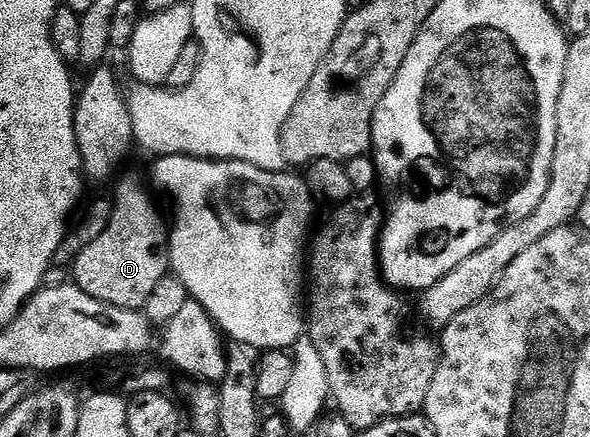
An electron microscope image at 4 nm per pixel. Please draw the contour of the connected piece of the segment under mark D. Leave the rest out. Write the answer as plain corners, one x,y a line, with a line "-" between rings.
121,178
114,183
115,198
111,202
109,224
105,232
101,232
101,236
75,258
73,282
81,292
105,304
142,311
149,296
153,296
153,288
157,288
157,284
169,274
167,226
150,192
135,178

